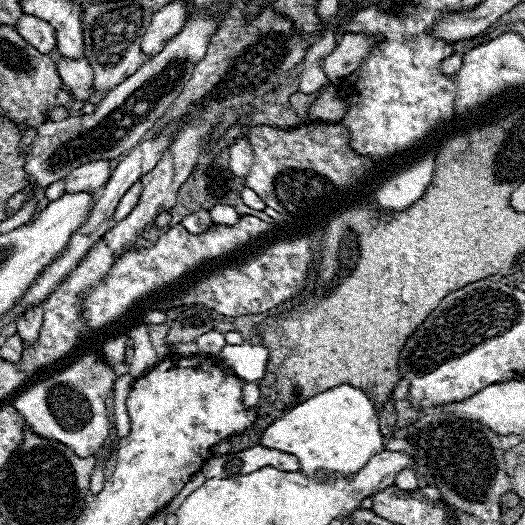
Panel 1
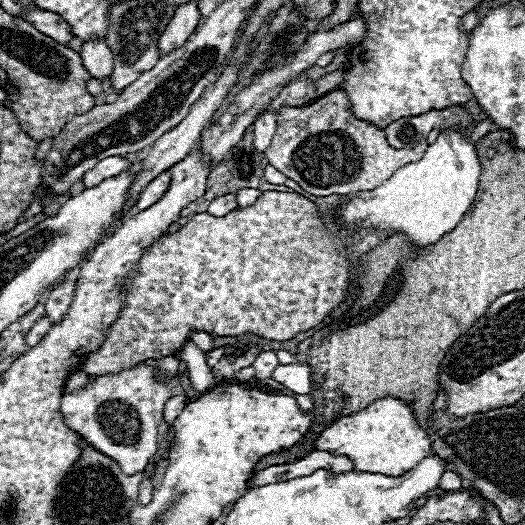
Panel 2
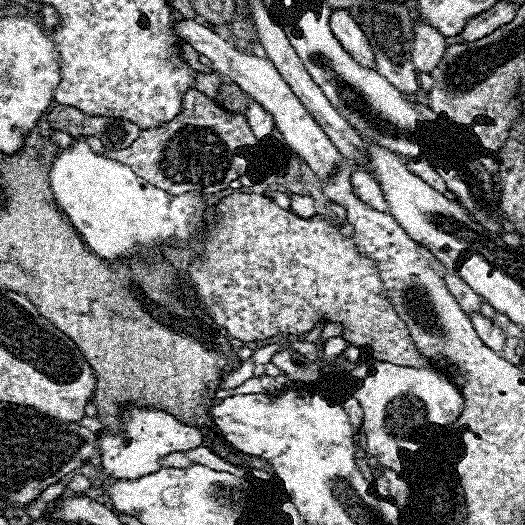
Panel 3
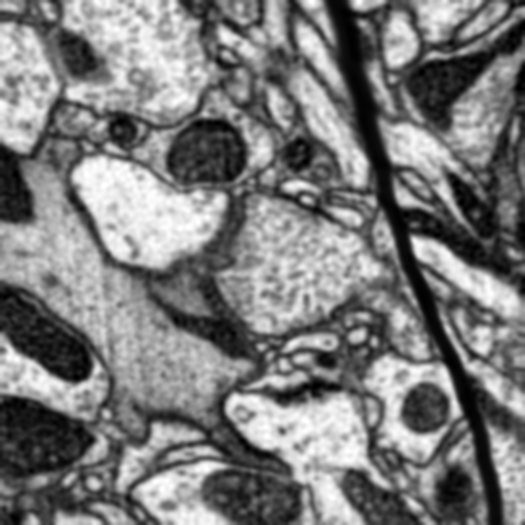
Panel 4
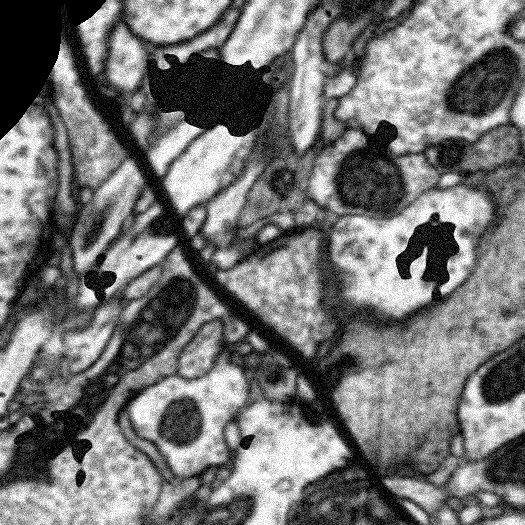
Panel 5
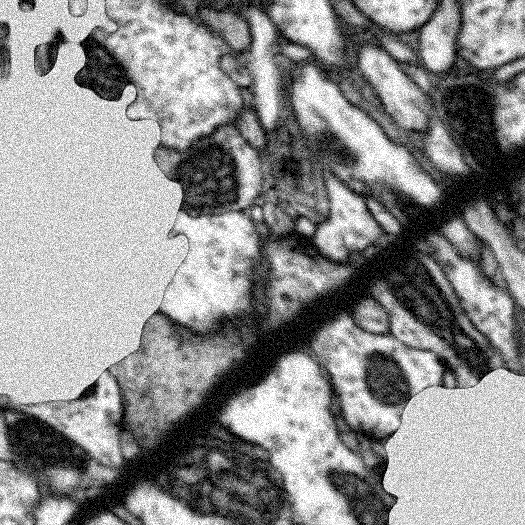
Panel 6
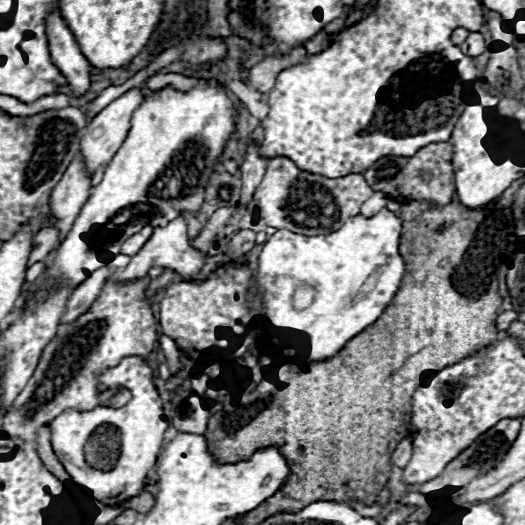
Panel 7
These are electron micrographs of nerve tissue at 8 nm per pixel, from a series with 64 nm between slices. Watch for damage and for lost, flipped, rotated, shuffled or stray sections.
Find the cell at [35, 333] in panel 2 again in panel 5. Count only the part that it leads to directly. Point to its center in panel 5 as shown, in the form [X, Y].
[85, 347]

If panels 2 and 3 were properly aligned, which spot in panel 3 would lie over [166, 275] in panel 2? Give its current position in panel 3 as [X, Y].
[358, 275]

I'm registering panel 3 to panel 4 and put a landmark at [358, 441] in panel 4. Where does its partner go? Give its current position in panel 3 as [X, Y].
[342, 444]

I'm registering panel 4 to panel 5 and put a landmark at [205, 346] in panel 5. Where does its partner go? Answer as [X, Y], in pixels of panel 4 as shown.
[406, 330]

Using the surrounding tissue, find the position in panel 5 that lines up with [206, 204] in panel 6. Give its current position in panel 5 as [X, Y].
[373, 208]

